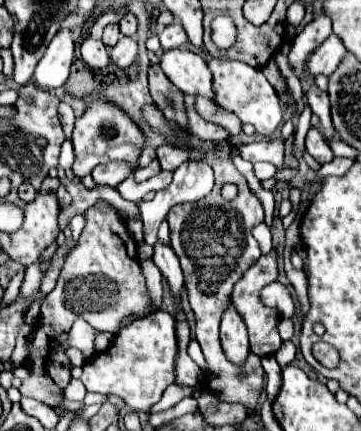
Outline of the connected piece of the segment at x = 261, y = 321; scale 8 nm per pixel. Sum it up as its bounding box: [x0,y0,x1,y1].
[232,251,282,357]

